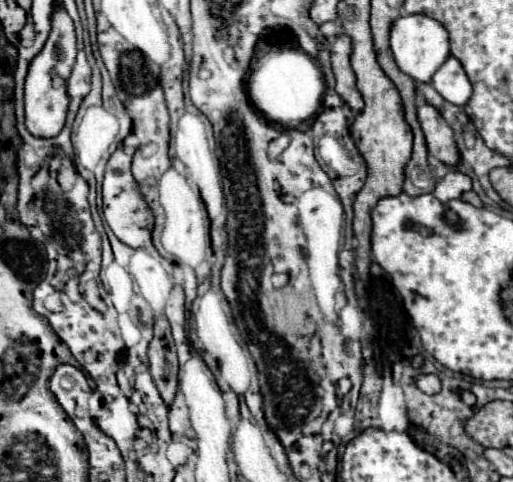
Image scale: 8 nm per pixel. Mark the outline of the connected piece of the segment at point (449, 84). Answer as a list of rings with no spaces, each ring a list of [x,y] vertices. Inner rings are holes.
[[[448,57],[446,63],[432,75],[432,87],[450,103],[466,105],[472,95],[472,85],[464,73],[464,67],[456,57]]]

